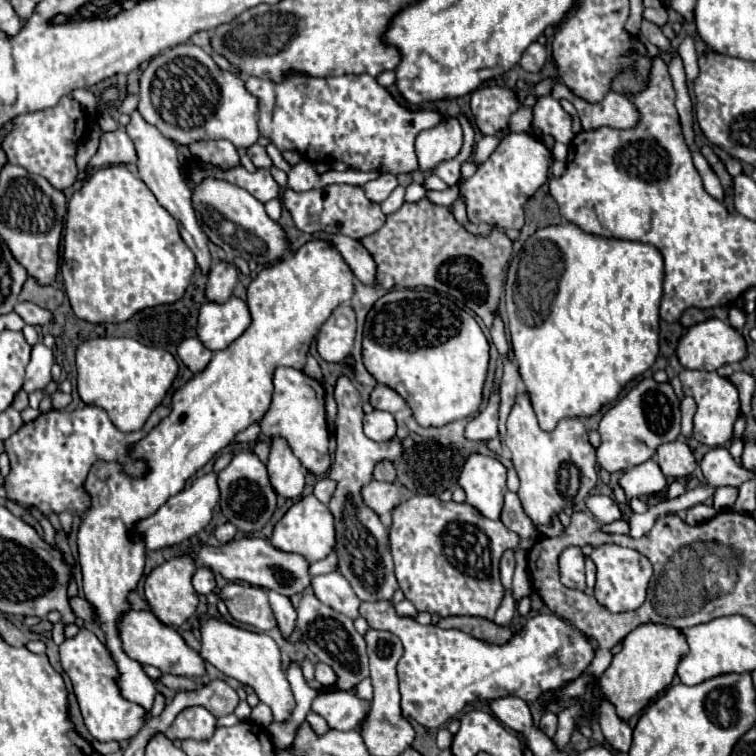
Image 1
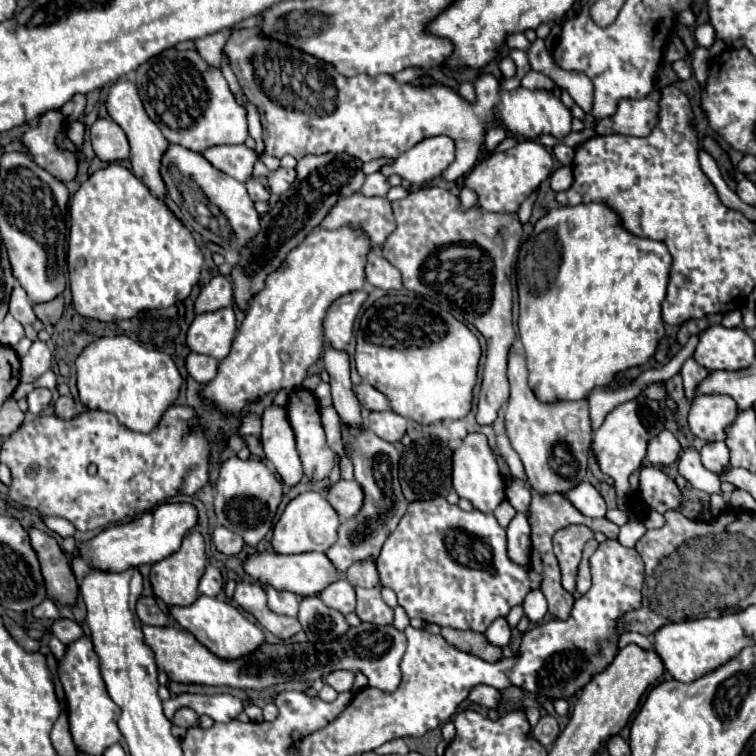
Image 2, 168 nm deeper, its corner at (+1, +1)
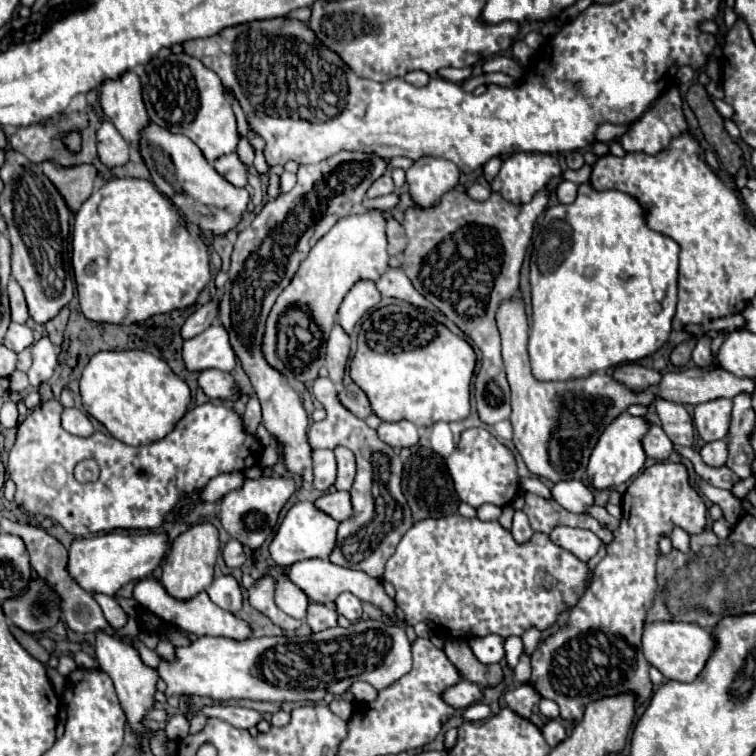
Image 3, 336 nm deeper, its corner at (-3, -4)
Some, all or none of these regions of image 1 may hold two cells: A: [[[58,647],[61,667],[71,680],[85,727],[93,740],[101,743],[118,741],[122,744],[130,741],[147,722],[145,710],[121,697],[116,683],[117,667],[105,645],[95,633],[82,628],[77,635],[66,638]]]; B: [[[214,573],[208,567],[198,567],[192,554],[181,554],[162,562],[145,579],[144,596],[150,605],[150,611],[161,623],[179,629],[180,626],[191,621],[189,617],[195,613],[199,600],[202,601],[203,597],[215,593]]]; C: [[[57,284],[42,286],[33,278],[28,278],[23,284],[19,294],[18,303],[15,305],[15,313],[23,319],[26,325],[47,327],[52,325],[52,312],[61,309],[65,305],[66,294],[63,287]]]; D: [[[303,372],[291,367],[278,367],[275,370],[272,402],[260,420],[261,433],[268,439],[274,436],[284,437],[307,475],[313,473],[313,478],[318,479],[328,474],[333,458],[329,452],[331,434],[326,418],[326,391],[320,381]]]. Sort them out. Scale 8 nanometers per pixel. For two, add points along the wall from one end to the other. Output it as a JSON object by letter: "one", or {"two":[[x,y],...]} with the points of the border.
{"A":"one","B":{"two":[[198,567],[191,577],[191,584],[201,598]]},"C":{"two":[[18,302],[29,300],[51,313]]},"D":"one"}

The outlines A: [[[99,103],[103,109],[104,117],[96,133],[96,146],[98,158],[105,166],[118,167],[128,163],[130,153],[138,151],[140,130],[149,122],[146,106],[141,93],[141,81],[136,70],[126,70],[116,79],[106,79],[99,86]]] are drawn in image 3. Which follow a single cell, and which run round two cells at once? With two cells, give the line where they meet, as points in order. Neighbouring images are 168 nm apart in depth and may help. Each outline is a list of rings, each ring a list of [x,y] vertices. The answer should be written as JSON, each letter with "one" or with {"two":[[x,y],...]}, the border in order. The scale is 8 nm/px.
{"A":{"two":[[105,118],[110,121],[128,142],[132,151]]}}

